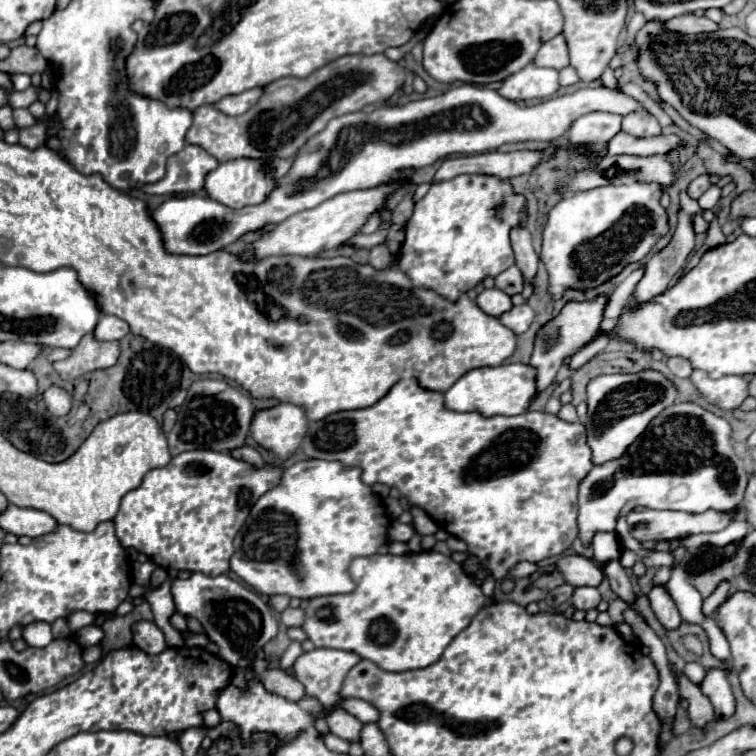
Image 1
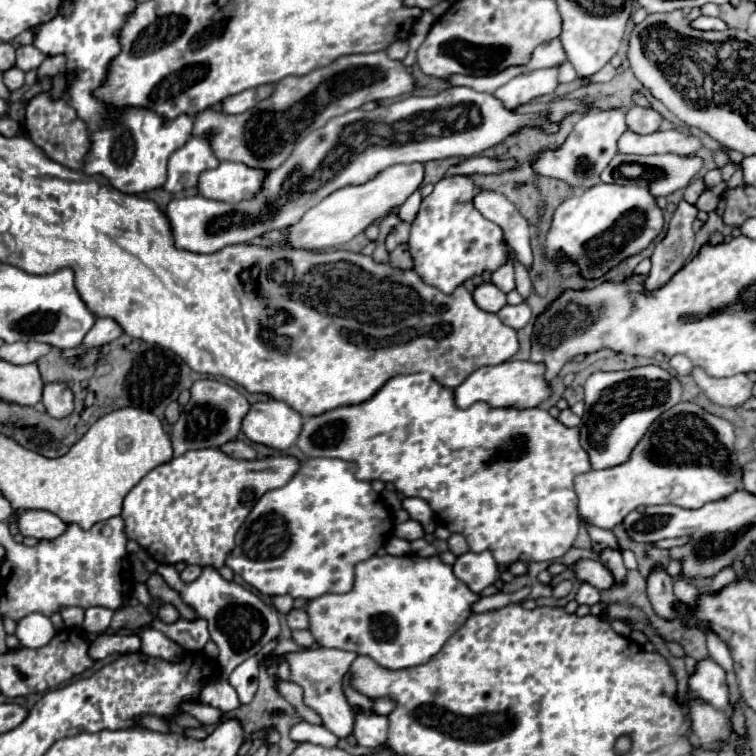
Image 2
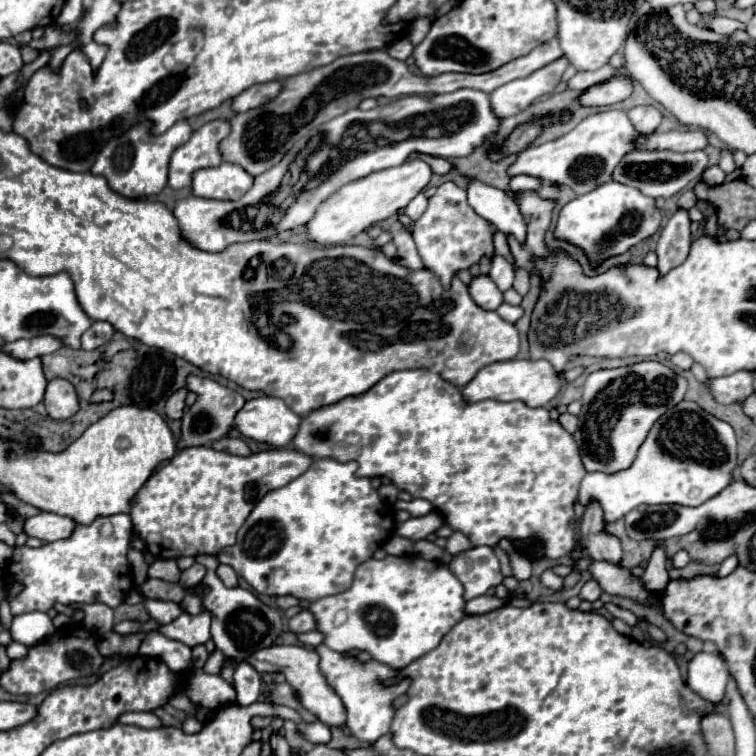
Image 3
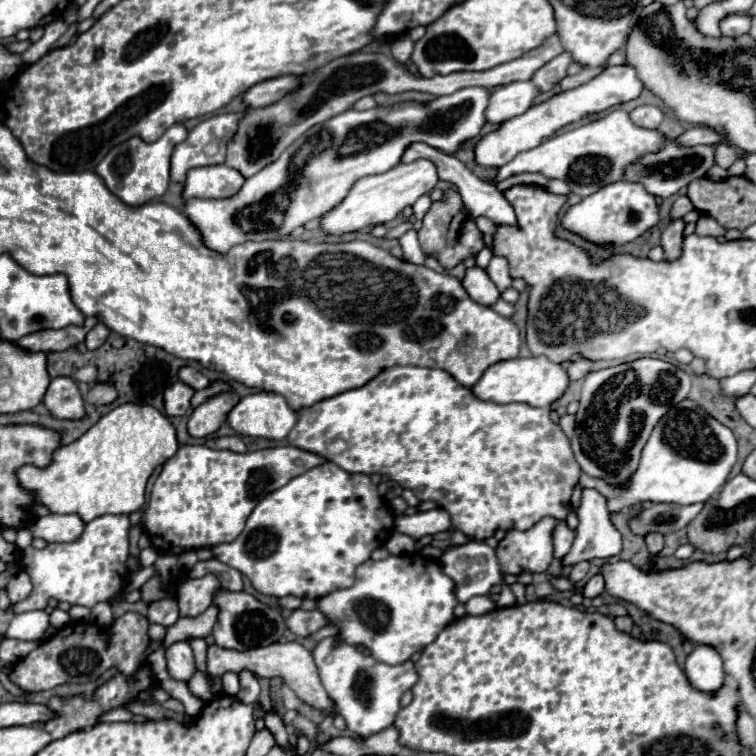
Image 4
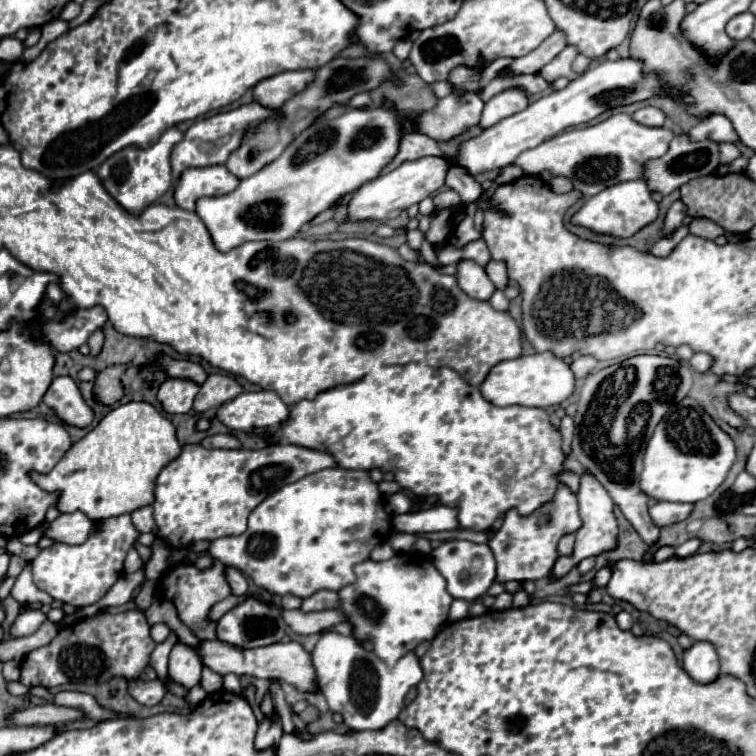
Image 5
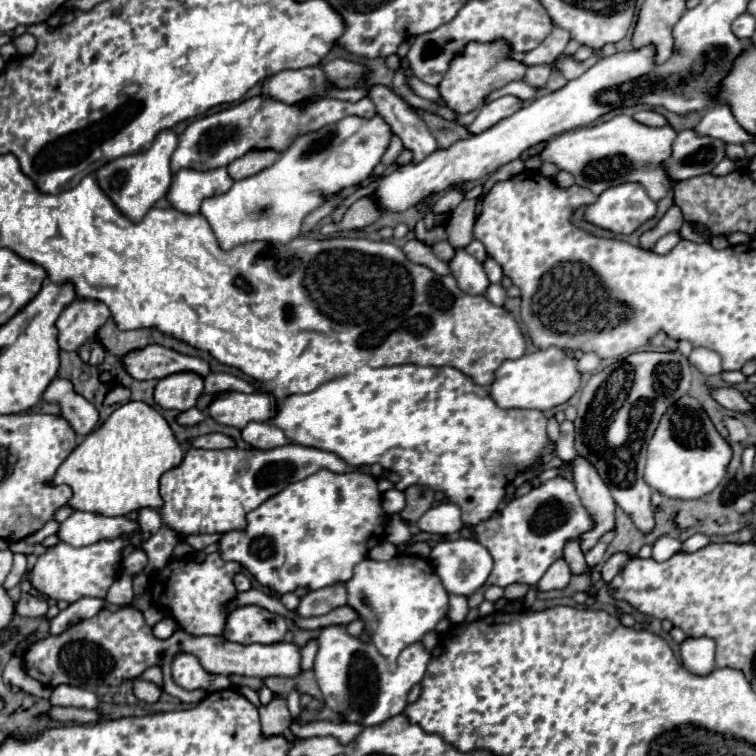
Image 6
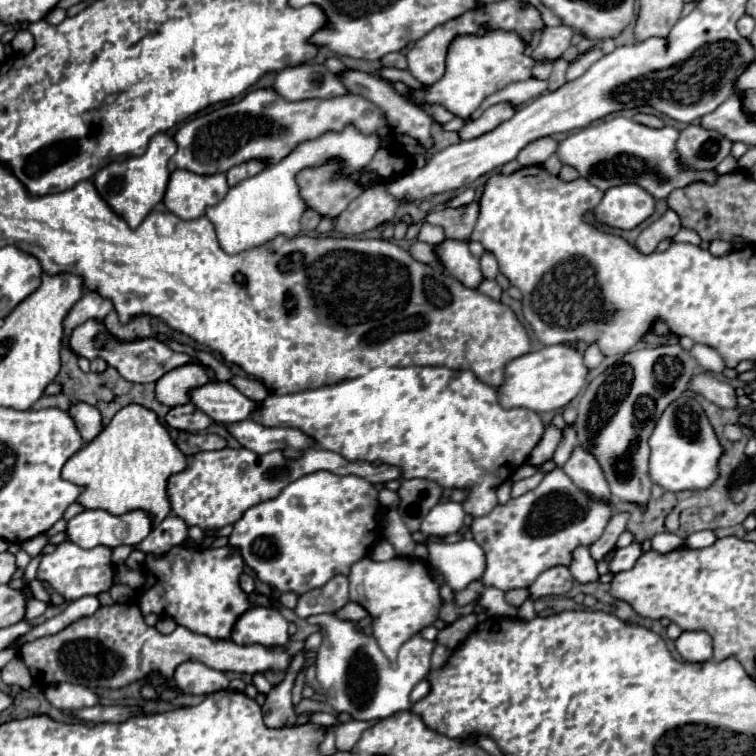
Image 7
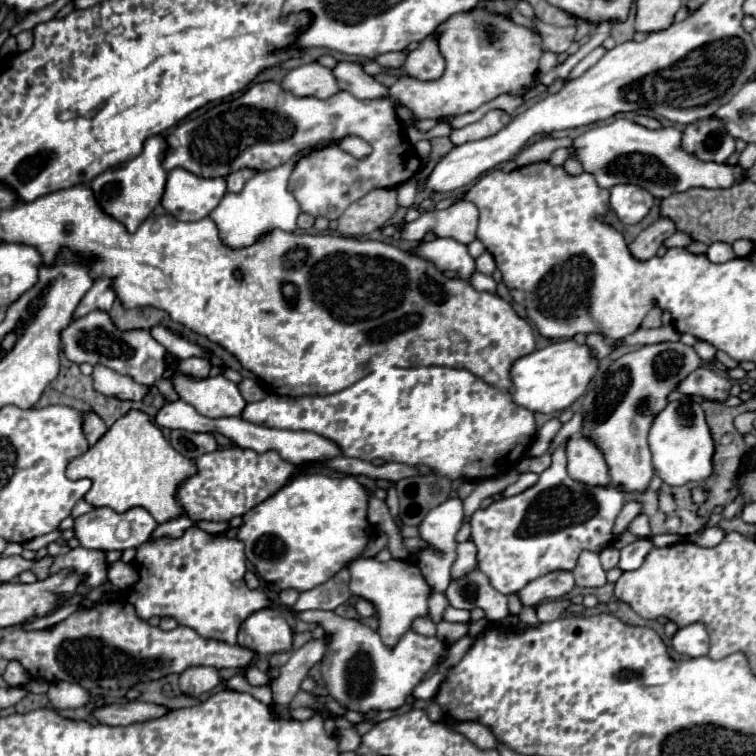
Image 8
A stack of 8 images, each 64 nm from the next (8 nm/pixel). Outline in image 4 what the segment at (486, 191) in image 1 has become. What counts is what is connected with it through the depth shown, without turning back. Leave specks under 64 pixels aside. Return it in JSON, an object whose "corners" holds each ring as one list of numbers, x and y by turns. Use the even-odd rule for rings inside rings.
{"corners":[[446,190,444,200,432,204,428,214,424,216,424,226,418,230,418,238,420,238,422,250,426,254,436,256,444,268,454,268,458,262,462,262,468,256,474,256,484,246,482,234,474,226,472,218,468,218,468,212,456,190]]}

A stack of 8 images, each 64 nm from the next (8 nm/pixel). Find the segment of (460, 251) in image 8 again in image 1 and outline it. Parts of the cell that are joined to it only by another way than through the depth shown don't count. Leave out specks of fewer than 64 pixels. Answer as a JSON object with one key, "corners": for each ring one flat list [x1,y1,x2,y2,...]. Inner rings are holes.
{"corners":[[486,288,478,294,476,298,476,304,490,316,500,316,504,314,506,310,512,308,512,302,510,302,510,296,500,292,498,288]]}

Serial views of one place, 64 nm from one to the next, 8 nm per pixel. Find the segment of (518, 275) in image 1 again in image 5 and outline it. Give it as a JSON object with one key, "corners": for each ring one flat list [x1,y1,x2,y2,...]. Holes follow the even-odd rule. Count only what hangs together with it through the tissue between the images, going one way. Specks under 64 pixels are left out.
{"corners":[[490,260,490,262,486,264,486,274,488,274,488,278,494,282,496,288,500,288,500,290,506,288,508,276,506,276,506,264,504,264,504,262]]}

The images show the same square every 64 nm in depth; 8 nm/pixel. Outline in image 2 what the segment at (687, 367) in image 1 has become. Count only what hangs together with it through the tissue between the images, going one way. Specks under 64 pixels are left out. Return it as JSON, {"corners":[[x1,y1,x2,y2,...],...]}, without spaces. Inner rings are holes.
{"corners":[[678,354,678,356,672,356,670,358,670,366,678,372,678,374,690,374,692,372,692,360,688,360,688,356,682,356,682,354]]}

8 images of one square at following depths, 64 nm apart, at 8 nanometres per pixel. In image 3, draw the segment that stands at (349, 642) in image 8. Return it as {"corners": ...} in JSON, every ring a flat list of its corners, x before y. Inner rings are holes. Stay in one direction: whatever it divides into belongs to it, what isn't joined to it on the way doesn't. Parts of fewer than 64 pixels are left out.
{"corners":[[326,644,316,646,316,652,320,656,320,672,328,680,328,686,340,696,344,704,348,716,346,726,350,728,350,732,364,744,372,744,380,736,388,734,392,716,396,712,394,700,408,690,408,680,404,680,404,676,400,678,402,670,388,668,388,664,380,664,376,660,366,660,364,664,360,664,356,656,334,652],[384,680,392,680,392,684,384,684]]}

